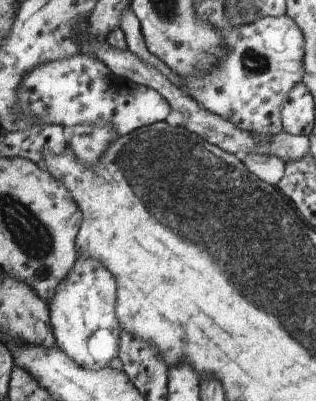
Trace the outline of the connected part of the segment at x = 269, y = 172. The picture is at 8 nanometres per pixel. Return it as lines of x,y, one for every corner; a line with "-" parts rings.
251,153
246,154
241,162
260,184
276,187
283,178
285,162
283,159
279,159
277,155

